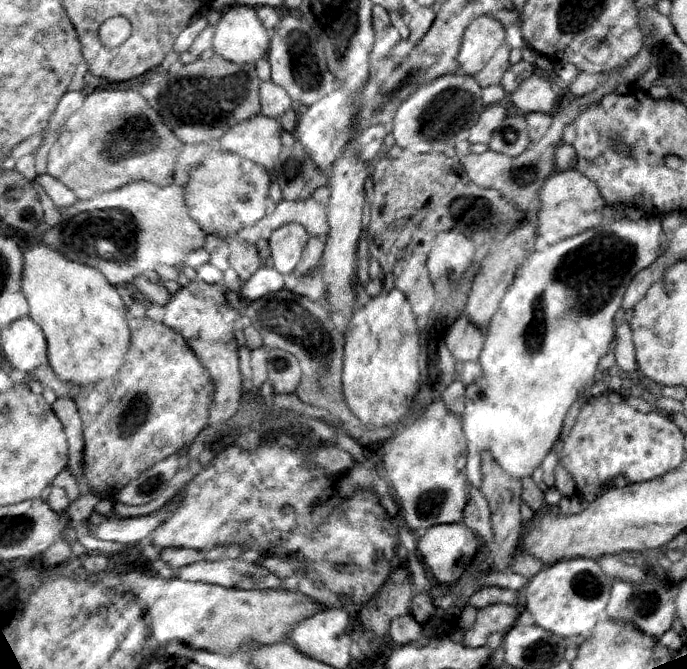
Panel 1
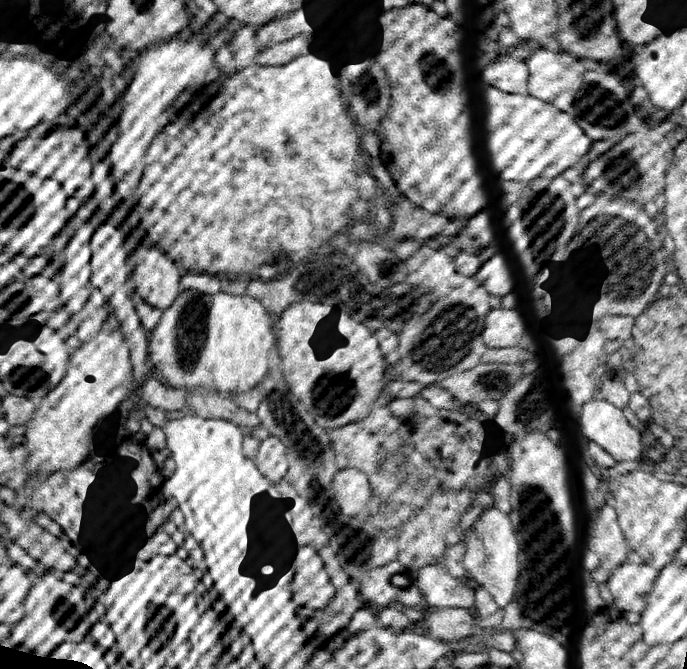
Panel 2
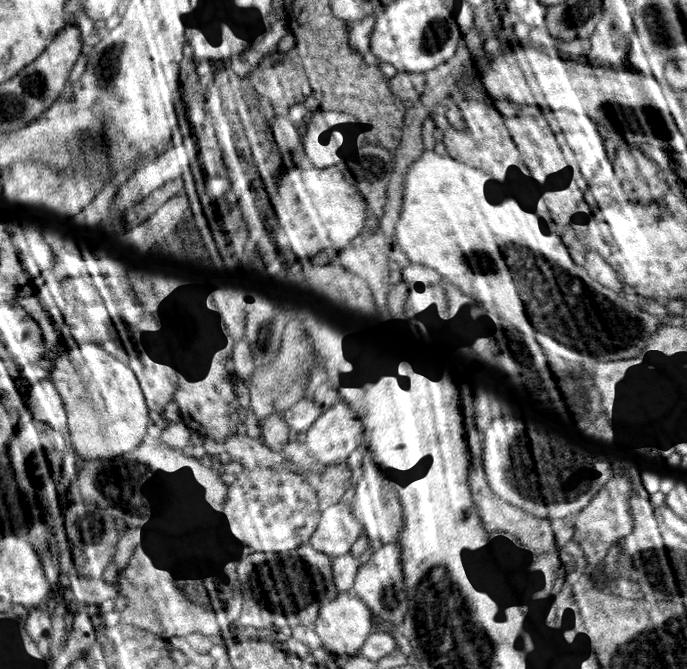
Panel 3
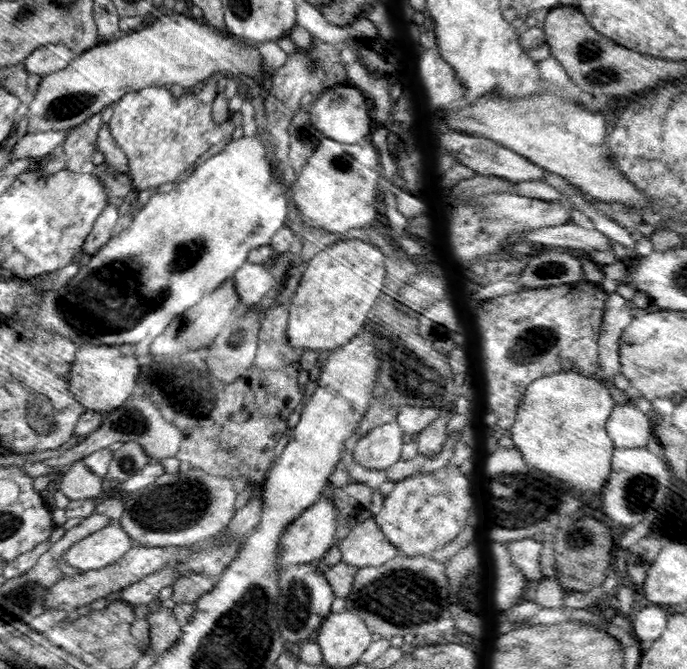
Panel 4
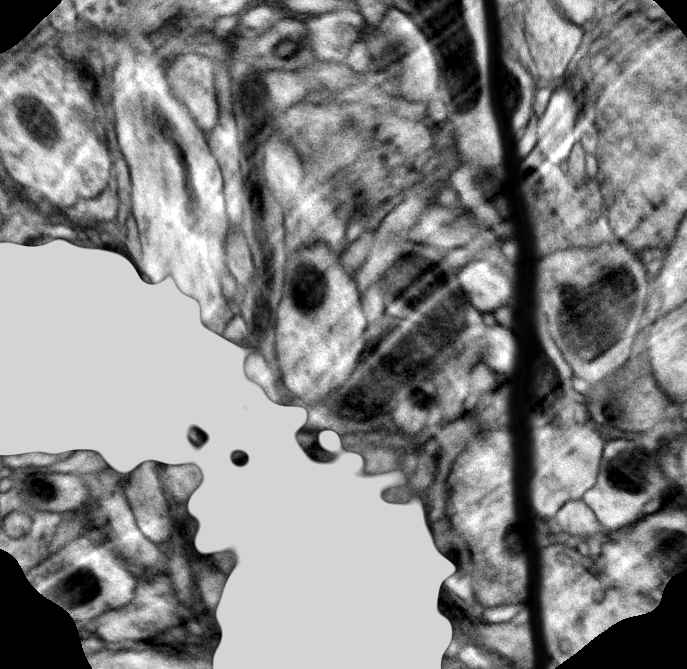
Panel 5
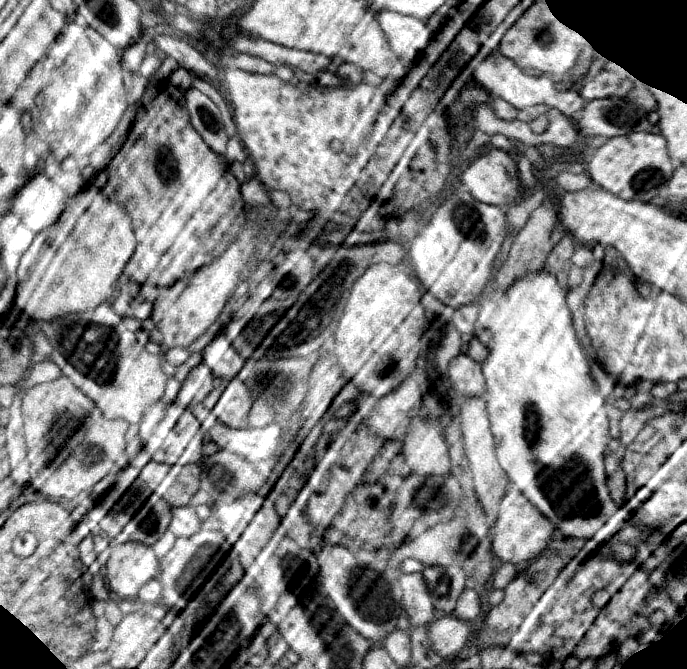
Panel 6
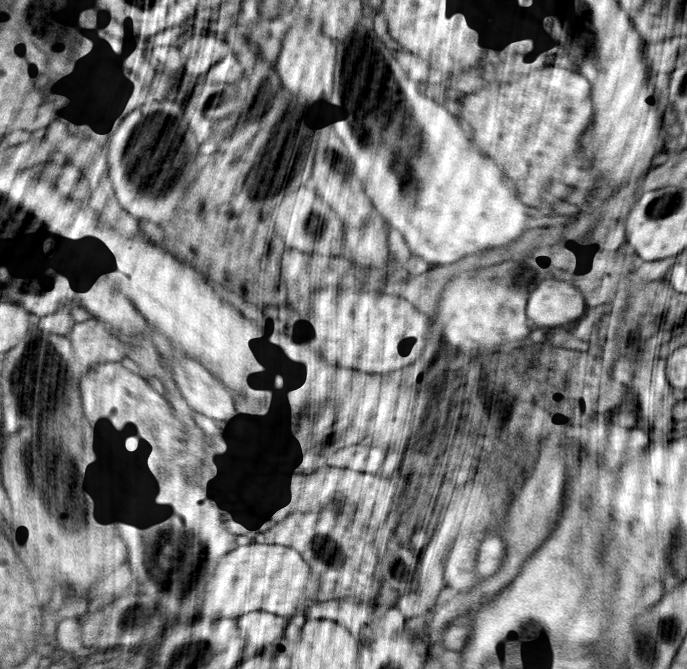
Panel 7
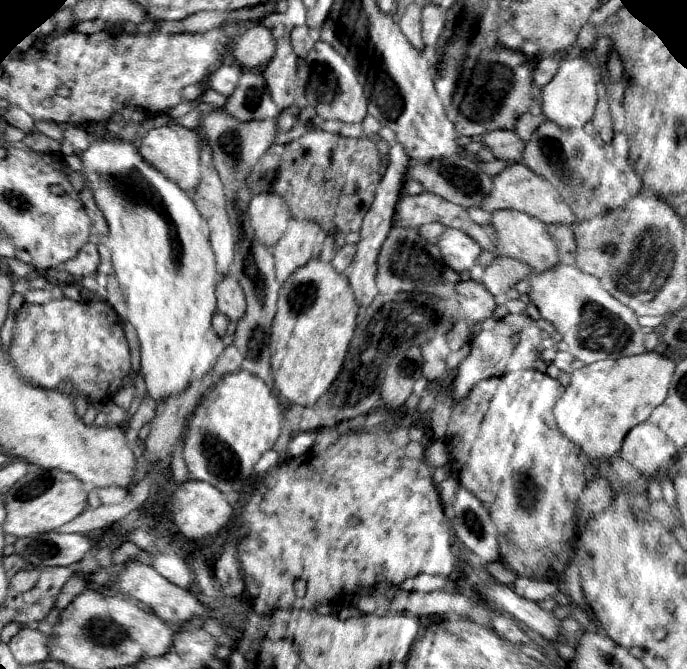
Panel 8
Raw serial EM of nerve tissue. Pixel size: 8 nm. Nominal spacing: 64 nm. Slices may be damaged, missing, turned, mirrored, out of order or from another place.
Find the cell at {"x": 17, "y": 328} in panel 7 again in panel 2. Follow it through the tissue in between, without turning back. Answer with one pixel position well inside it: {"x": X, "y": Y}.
{"x": 602, "y": 424}

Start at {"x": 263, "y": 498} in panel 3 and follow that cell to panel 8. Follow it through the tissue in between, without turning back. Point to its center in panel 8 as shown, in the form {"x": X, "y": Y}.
{"x": 525, "y": 238}

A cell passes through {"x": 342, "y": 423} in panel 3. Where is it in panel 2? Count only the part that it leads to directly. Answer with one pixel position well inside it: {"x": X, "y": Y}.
{"x": 504, "y": 330}

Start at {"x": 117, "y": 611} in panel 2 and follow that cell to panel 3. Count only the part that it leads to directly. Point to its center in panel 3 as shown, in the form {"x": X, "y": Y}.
{"x": 653, "y": 252}

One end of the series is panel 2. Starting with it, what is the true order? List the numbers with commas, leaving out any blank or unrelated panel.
2, 5, 8, 6, 1, 4, 7, 3

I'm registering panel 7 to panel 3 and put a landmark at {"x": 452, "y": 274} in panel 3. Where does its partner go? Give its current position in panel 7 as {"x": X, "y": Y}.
{"x": 398, "y": 221}

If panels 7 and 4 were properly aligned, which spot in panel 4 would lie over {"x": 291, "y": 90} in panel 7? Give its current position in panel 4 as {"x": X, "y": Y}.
{"x": 125, "y": 394}

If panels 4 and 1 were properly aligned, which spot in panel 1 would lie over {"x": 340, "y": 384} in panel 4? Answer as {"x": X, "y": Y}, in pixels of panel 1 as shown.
{"x": 343, "y": 282}

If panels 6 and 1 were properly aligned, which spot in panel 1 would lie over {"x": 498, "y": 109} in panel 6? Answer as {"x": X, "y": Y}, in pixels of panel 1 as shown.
{"x": 428, "y": 625}

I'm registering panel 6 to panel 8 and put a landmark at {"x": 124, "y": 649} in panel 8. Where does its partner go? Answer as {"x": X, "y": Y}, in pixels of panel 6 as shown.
{"x": 532, "y": 22}

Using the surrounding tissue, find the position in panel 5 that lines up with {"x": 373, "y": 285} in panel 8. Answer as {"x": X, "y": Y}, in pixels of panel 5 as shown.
{"x": 382, "y": 303}

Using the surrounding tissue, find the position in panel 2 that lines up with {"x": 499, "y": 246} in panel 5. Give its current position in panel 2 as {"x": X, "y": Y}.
{"x": 525, "y": 356}

